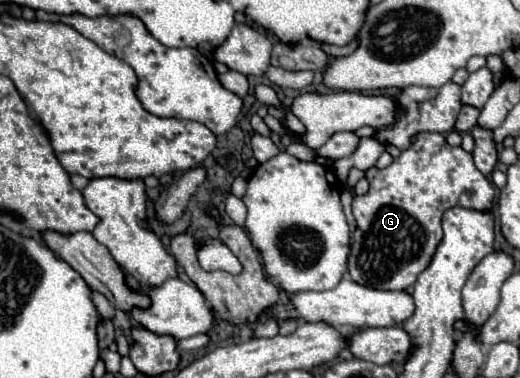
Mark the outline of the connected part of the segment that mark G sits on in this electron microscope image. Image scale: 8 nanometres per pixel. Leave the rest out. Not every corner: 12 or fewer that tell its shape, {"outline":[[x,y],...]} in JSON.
{"outline":[[420,133],[354,197],[352,281],[400,291],[450,207],[490,209],[472,153]]}

